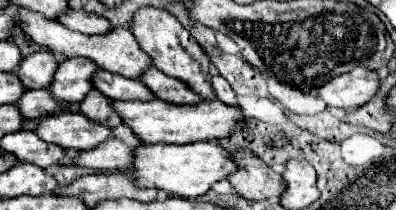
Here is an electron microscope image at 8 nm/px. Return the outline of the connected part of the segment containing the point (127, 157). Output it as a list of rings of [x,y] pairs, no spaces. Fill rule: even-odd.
[[[119,125],[111,129],[111,137],[103,141],[103,145],[97,145],[95,149],[81,151],[79,157],[71,161],[71,165],[87,167],[93,171],[107,171],[107,169],[119,169],[129,167],[133,161],[135,147],[141,145],[139,139],[131,133],[127,125]]]

